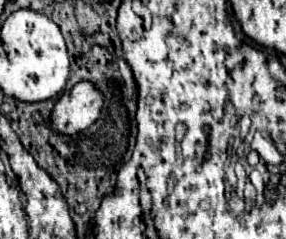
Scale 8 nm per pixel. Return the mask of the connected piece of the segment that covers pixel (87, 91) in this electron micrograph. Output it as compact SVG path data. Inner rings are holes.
M80 81L58 99L52 111L52 127L66 135L84 131L100 117L102 107L102 91L92 81Z

